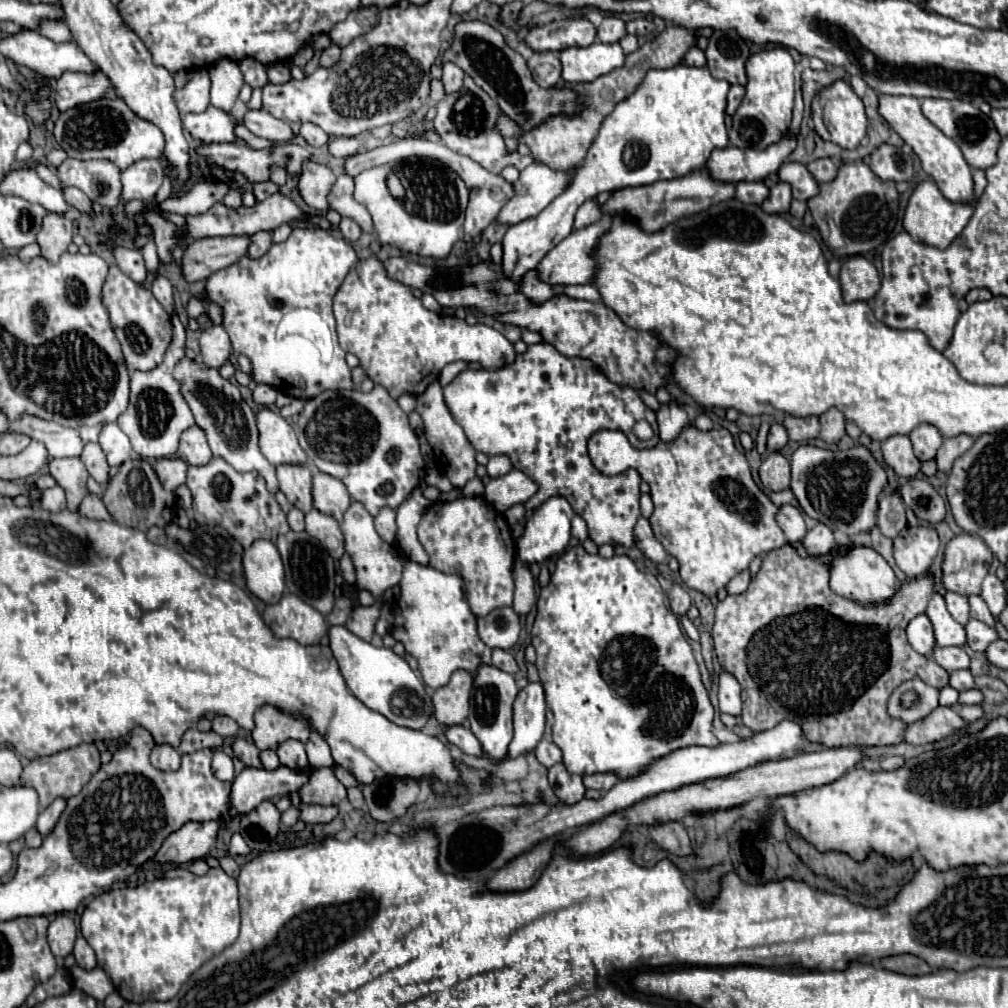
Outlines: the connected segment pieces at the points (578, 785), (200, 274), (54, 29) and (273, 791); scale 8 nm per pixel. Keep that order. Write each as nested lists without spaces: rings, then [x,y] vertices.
[[[554,764],[548,772],[548,778],[550,778],[550,784],[556,792],[556,796],[566,802],[566,804],[574,804],[578,800],[584,798],[584,784],[582,784],[582,776],[578,774],[570,774],[566,770],[564,764]]]
[[[246,236],[192,240],[182,254],[182,278],[186,282],[206,280],[212,272],[240,260],[248,252],[248,244]]]
[[[42,22],[38,32],[48,36],[54,42],[68,42],[72,38],[70,30],[68,30],[68,26],[64,22]]]
[[[282,764],[276,770],[252,766],[244,768],[232,782],[228,816],[248,814],[254,810],[254,806],[268,798],[280,798],[298,792],[310,780],[310,774],[310,768],[294,770]]]

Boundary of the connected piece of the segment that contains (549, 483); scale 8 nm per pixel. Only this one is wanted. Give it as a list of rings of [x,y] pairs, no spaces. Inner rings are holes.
[[[534,344],[528,346],[526,354],[518,354],[516,360],[504,366],[498,372],[486,370],[464,370],[444,388],[444,402],[452,414],[452,418],[464,428],[468,440],[478,452],[488,456],[506,454],[510,456],[516,470],[522,470],[528,478],[538,484],[538,492],[524,504],[528,512],[542,506],[552,496],[562,496],[570,502],[574,512],[582,516],[588,524],[590,538],[602,544],[622,544],[626,548],[634,546],[634,524],[640,516],[640,474],[636,470],[626,470],[618,476],[606,476],[594,468],[586,444],[588,438],[598,430],[620,430],[626,434],[634,448],[652,448],[660,442],[656,414],[640,400],[634,388],[620,386],[604,376],[594,362],[586,358],[566,358],[554,350],[550,344]],[[638,420],[646,420],[654,428],[654,436],[650,440],[638,440],[632,432]]]

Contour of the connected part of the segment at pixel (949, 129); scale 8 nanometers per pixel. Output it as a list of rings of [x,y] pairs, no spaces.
[[[924,98],[922,100],[922,114],[932,122],[936,124],[948,138],[952,138],[958,148],[962,150],[966,162],[972,166],[972,168],[980,168],[980,170],[986,170],[990,166],[994,166],[996,162],[996,150],[1000,146],[1000,134],[996,132],[996,126],[994,122],[990,120],[990,116],[986,116],[980,108],[976,108],[974,104],[970,102],[964,102],[964,100],[944,100],[944,98]]]

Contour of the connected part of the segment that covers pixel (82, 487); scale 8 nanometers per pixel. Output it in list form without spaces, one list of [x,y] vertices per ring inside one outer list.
[[[60,458],[50,462],[50,474],[58,480],[58,484],[66,492],[68,508],[78,510],[82,498],[88,494],[86,480],[88,480],[88,470],[82,466],[80,458]]]

